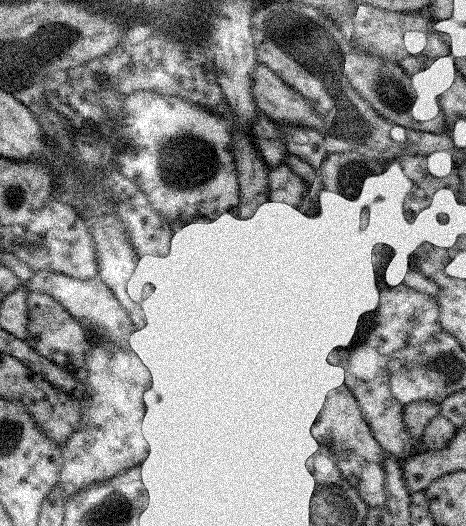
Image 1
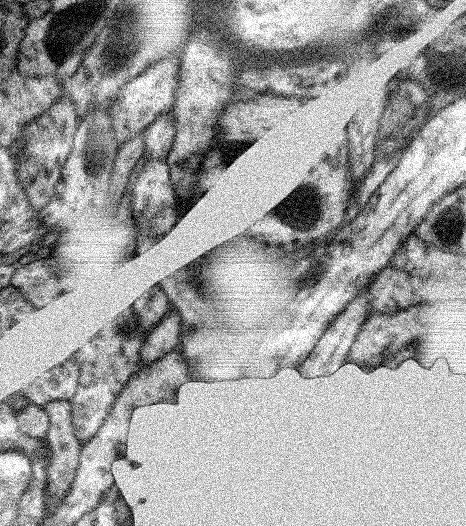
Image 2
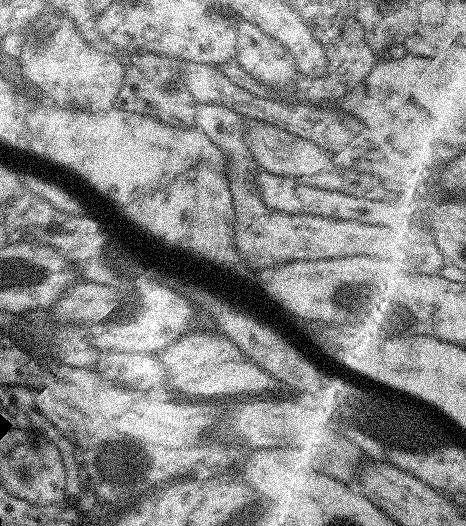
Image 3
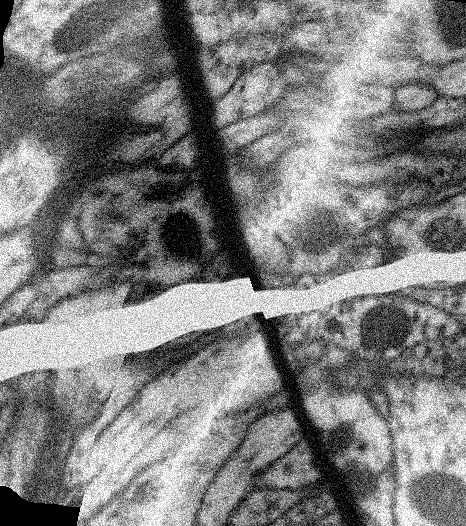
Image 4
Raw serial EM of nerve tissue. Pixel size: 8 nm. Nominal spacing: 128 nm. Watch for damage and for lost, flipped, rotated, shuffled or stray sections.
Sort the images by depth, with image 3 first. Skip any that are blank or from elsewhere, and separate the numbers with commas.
3, 4, 2, 1

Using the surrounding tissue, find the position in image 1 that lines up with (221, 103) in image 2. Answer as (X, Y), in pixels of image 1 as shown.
(229, 103)

